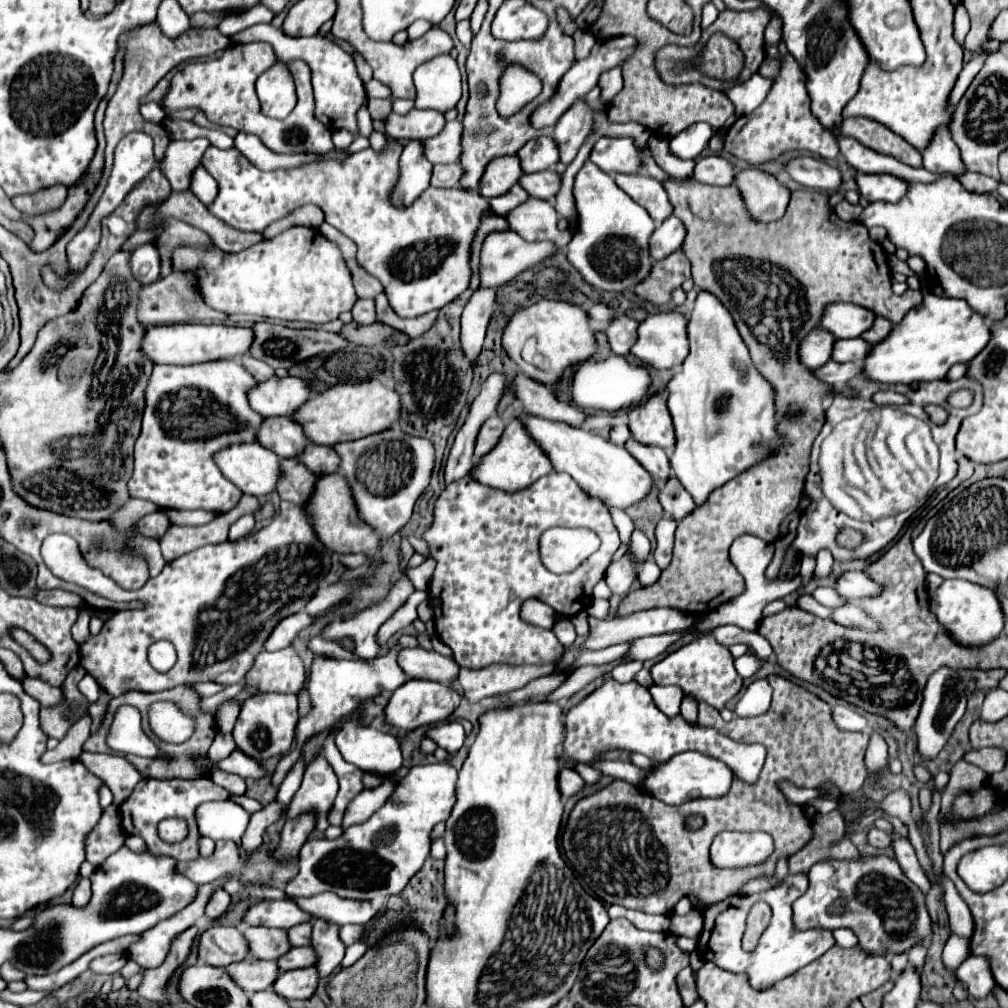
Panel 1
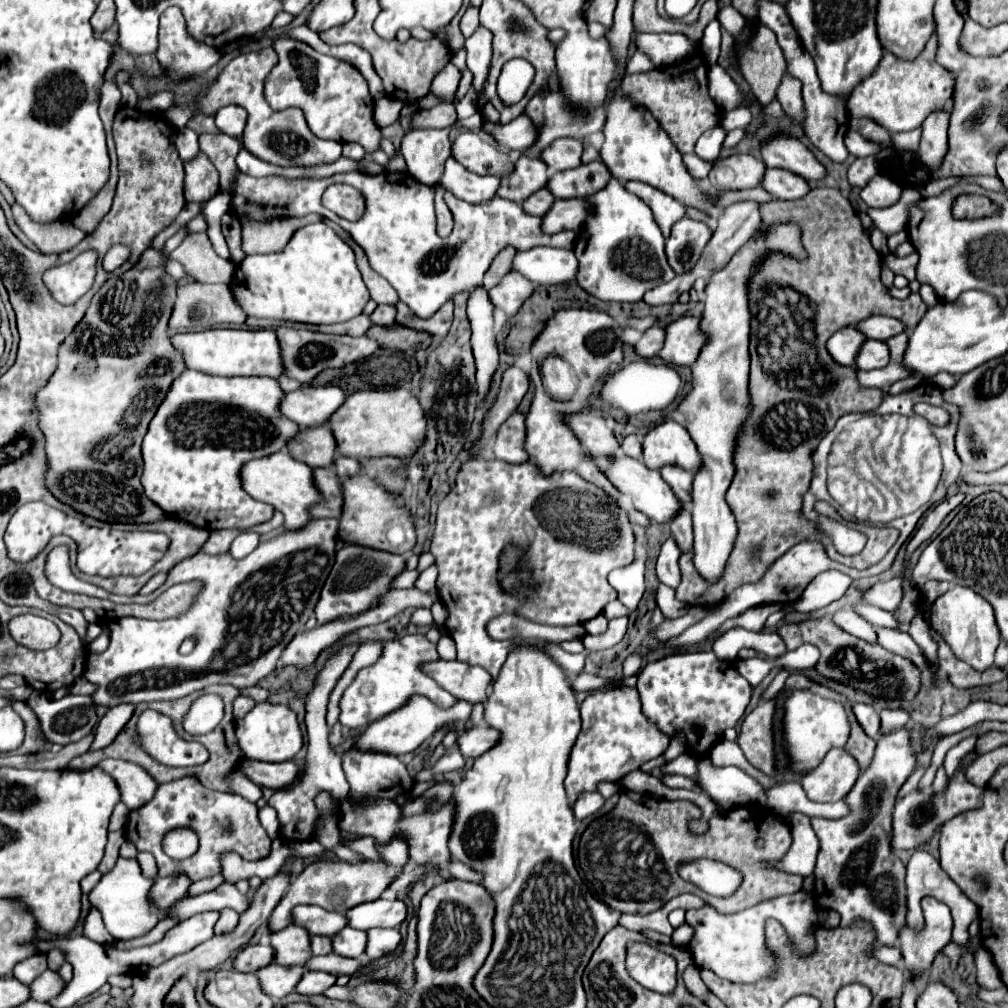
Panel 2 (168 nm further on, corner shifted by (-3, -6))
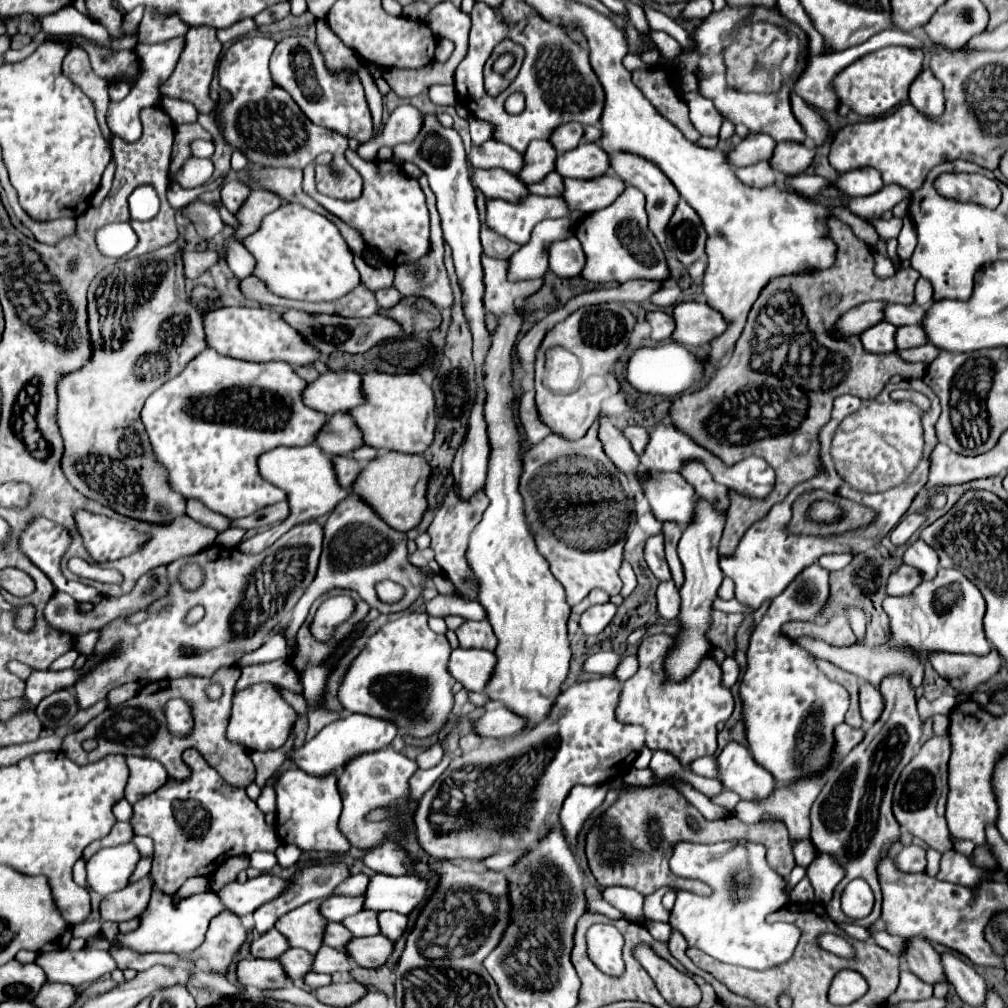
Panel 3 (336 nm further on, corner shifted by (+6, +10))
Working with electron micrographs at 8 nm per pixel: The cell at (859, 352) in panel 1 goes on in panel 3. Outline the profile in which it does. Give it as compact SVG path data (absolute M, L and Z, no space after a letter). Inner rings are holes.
M879 322L873 328L865 330L863 334L859 334L861 344L867 352L871 354L889 354L895 350L895 342L893 342L893 334L895 334L895 326L887 324L887 322Z

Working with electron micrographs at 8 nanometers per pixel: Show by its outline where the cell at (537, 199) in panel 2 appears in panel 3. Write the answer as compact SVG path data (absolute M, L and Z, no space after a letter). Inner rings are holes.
M549 172L541 182L529 184L527 190L531 194L539 194L539 196L561 196L561 192L563 192L563 178L557 172Z

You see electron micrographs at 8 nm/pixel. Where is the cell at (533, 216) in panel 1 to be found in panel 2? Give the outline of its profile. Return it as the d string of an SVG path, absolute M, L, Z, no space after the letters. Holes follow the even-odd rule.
M586 198L556 200L548 214L542 216L542 230L548 234L556 234L562 230L580 232L590 214L594 214L594 208Z

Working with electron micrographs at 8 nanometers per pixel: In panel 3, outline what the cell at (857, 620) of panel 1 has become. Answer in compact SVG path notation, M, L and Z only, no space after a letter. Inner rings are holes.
M991 648L987 656L927 652L927 660L937 670L937 674L941 674L967 696L971 696L975 686L991 678L1001 666L1001 654L995 648Z

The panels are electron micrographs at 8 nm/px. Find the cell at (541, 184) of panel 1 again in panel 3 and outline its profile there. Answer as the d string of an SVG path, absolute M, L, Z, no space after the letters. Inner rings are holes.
M581 142L575 150L557 156L555 172L563 178L597 178L609 170L609 154L593 142Z

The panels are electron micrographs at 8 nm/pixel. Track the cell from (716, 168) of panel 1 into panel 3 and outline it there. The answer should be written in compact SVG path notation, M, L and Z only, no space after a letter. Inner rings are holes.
M749 134L735 148L727 150L727 160L731 166L751 166L761 160L769 160L775 142L767 134Z

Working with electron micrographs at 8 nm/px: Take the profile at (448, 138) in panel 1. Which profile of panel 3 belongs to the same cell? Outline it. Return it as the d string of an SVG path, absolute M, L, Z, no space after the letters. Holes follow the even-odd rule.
M487 140L481 146L471 144L469 162L475 168L503 168L507 172L519 172L519 166L523 166L523 154L499 140Z

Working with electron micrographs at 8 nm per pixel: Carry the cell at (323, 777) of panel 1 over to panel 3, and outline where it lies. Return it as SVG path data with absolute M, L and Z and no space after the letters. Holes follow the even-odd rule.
M387 842L381 844L369 852L365 852L365 866L371 868L373 872L381 872L381 874L391 874L391 876L401 876L407 874L407 868L403 864L403 856L399 852L399 844L395 842Z

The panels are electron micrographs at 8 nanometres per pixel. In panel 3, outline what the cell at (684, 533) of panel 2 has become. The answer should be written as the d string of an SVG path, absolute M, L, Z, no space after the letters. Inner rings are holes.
M663 522L663 534L665 534L665 556L673 574L675 584L683 584L683 568L681 560L677 556L677 542L681 538L681 526L677 522Z

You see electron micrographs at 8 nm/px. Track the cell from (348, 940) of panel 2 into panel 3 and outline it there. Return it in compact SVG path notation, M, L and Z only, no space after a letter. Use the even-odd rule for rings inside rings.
M357 912L353 916L347 916L341 924L353 934L353 936L375 936L379 934L377 922L375 922L375 914L377 912Z

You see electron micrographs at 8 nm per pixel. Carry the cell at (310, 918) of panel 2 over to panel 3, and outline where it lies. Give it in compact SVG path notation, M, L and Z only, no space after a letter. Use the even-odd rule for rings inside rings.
M329 896L321 906L319 912L329 922L341 922L347 916L363 910L363 896Z

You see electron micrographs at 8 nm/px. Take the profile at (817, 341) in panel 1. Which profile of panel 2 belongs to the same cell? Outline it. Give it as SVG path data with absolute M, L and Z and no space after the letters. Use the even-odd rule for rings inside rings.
M846 326L838 332L834 332L828 340L828 352L832 354L832 358L838 362L838 364L854 364L854 358L860 350L860 346L864 344L866 336L860 334L858 328L854 326Z

